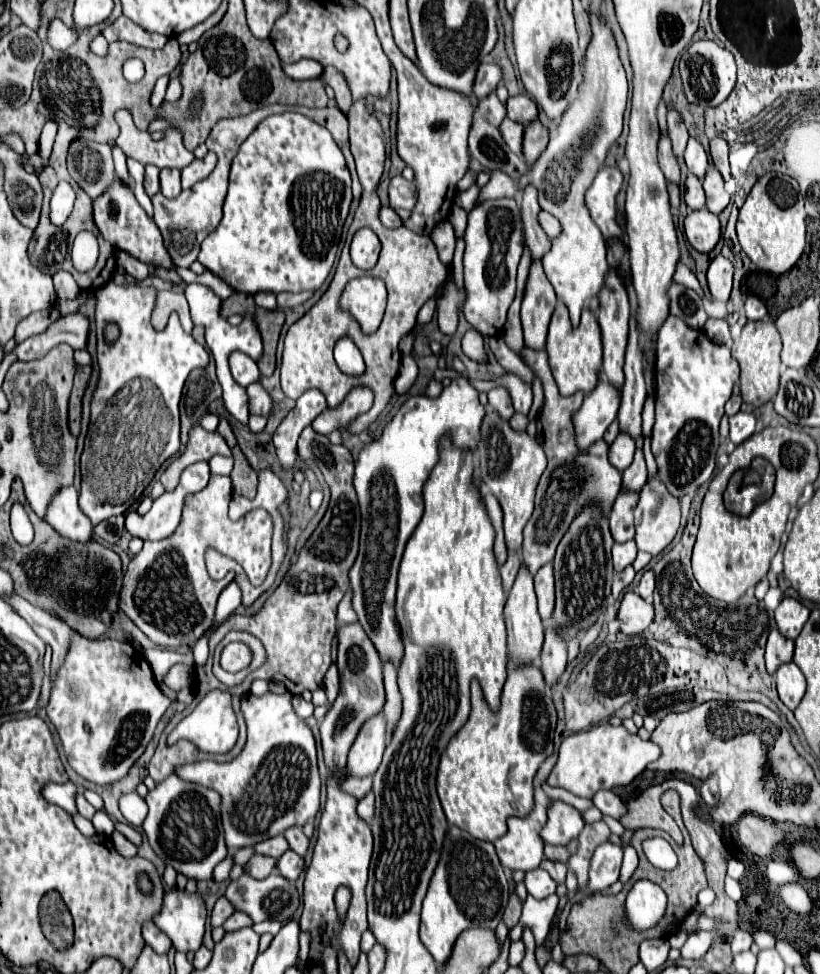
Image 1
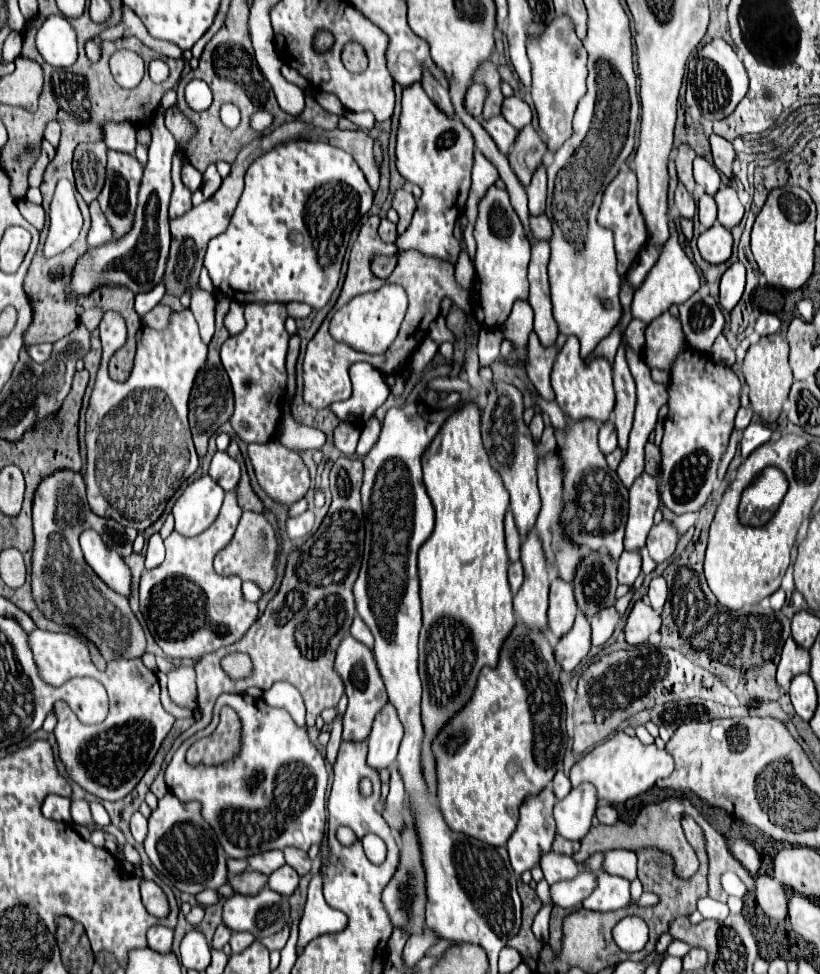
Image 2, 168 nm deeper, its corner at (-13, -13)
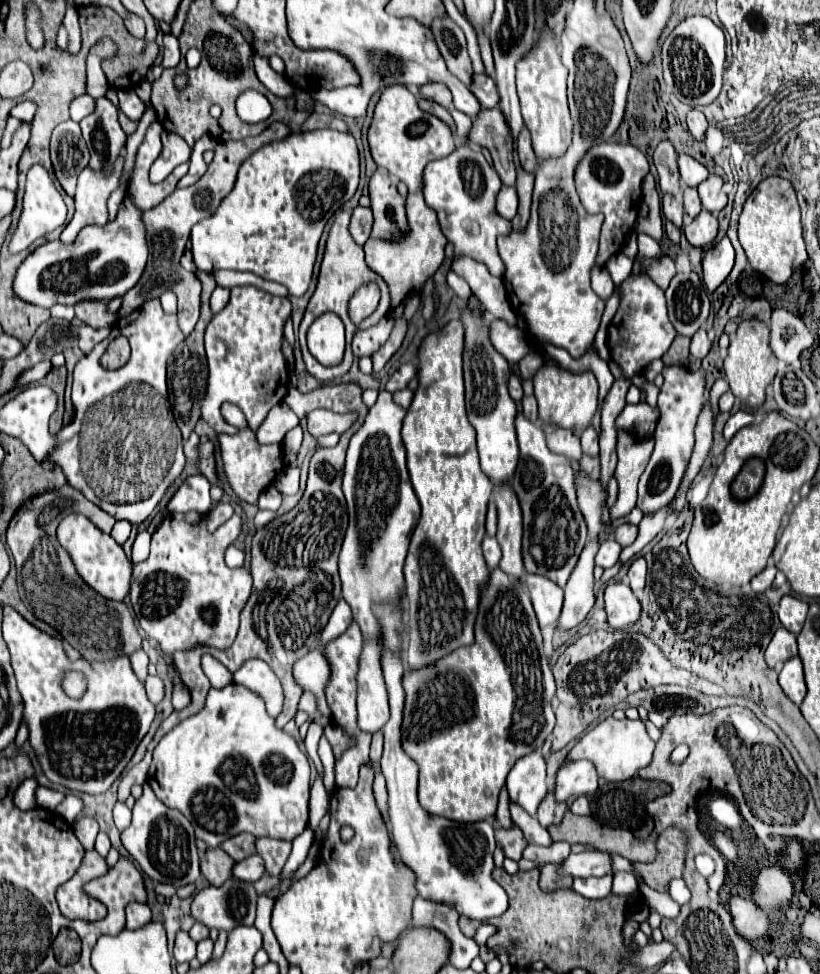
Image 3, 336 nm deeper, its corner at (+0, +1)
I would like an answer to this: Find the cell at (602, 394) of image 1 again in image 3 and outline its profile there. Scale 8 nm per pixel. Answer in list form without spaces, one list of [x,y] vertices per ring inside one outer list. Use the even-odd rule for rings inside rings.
[[[588,426],[582,432],[582,450],[584,454],[598,454],[598,432],[594,430],[594,426]]]

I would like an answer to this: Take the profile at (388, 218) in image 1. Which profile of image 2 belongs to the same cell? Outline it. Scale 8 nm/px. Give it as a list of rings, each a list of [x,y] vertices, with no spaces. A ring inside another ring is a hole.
[[[381,218],[381,224],[379,224],[379,238],[383,242],[393,242],[397,238],[395,234],[395,224],[389,222],[387,218]]]

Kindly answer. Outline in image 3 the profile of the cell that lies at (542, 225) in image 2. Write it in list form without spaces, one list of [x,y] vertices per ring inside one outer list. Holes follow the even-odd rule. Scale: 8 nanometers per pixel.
[[[502,186],[500,194],[498,194],[498,200],[496,200],[496,212],[506,220],[512,220],[516,216],[516,212],[518,212],[518,194],[516,194],[514,186]]]

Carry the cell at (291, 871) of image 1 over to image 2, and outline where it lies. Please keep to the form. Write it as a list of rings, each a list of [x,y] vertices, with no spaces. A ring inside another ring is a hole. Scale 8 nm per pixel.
[[[287,864],[277,868],[273,874],[269,874],[269,880],[267,880],[267,888],[273,888],[283,896],[291,896],[297,884],[299,884],[299,876],[295,876],[295,870],[291,870]]]

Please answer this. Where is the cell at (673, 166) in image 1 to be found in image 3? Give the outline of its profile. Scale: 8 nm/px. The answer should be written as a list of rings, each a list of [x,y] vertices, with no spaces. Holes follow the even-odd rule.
[[[664,194],[662,196],[662,212],[666,216],[666,220],[672,220],[678,228],[682,228],[682,220],[684,220],[684,208],[680,204],[678,198]]]

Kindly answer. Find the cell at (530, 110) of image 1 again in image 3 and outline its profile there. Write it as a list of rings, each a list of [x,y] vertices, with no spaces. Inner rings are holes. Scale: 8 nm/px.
[[[474,74],[474,82],[472,82],[470,90],[474,92],[474,96],[478,98],[478,102],[484,108],[496,108],[500,104],[500,94],[496,88],[496,82],[494,82],[494,78],[490,78],[486,74]]]

